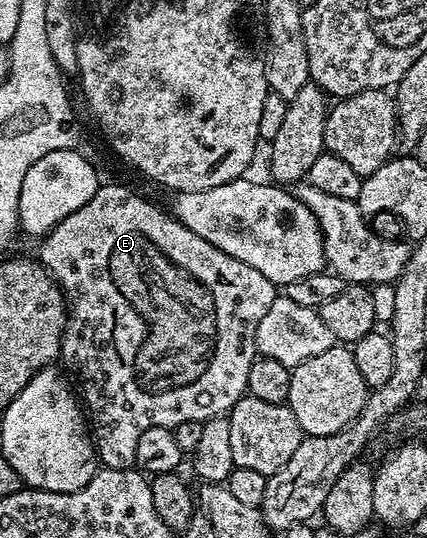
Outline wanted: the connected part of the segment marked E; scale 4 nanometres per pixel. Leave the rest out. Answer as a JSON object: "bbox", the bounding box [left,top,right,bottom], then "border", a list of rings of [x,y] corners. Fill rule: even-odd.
{"bbox":[37,184,277,470],"border":[[[107,184],[100,185],[98,192],[93,196],[93,200],[81,204],[81,208],[77,208],[77,212],[65,216],[48,234],[42,235],[40,242],[43,243],[39,246],[39,254],[37,253],[38,261],[43,263],[43,267],[58,282],[64,298],[67,299],[69,317],[63,333],[61,362],[66,373],[77,383],[82,405],[89,415],[89,430],[93,435],[95,453],[98,461],[106,469],[131,470],[137,456],[137,440],[141,440],[141,432],[146,432],[148,428],[154,426],[174,428],[186,421],[204,423],[209,418],[226,415],[233,408],[233,404],[237,404],[237,400],[247,394],[249,368],[257,357],[255,329],[257,324],[261,324],[261,316],[265,316],[265,312],[269,312],[269,308],[277,296],[275,283],[265,280],[265,276],[261,276],[261,272],[257,272],[257,268],[249,268],[249,264],[241,264],[241,260],[233,260],[233,256],[221,252],[221,248],[213,248],[213,244],[201,240],[201,236],[189,232],[189,228],[185,228],[180,222],[176,222],[166,209],[158,210],[153,203],[146,202],[141,195],[130,194],[123,186],[107,186]],[[105,262],[107,262],[109,282],[113,284],[117,294],[129,306],[139,308],[149,318],[147,322],[115,322],[115,330],[113,330],[113,322],[107,322],[107,324],[101,322],[101,310],[97,310],[97,296],[93,292],[97,288],[101,288],[101,284],[105,282],[103,280],[105,278]]]}

